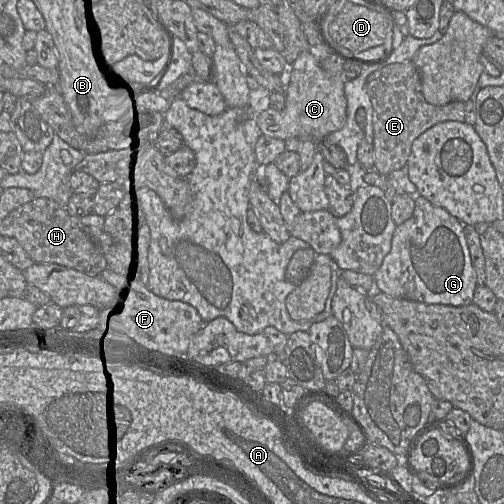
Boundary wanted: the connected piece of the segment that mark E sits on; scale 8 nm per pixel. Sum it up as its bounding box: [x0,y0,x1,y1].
[366,60,465,175]

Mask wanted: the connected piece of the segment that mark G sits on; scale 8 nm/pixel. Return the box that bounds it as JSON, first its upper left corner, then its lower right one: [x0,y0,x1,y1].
[373,195,478,306]

